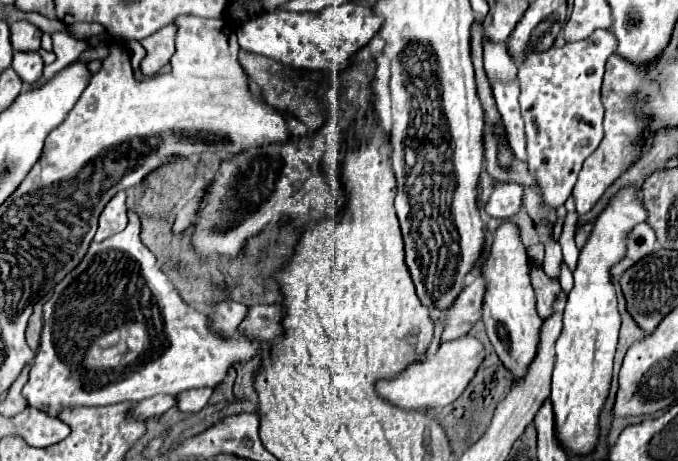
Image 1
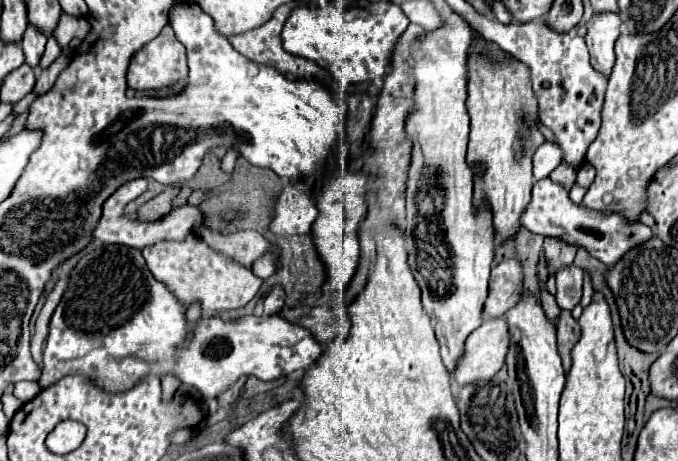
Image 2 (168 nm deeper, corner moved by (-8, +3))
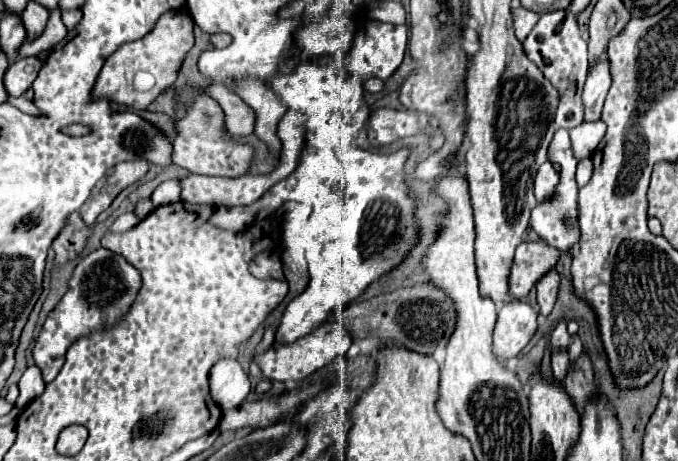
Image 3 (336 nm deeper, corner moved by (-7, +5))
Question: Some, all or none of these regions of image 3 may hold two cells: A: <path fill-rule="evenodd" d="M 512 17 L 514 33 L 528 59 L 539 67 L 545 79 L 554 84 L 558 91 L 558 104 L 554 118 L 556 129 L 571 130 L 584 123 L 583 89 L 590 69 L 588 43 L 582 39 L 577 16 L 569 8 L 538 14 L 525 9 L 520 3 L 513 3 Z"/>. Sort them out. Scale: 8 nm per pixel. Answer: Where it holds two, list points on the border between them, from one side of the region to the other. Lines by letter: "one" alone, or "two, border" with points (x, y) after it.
A: two, border (540, 14), (536, 23), (522, 42)

